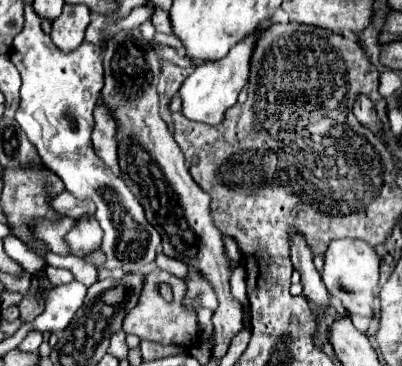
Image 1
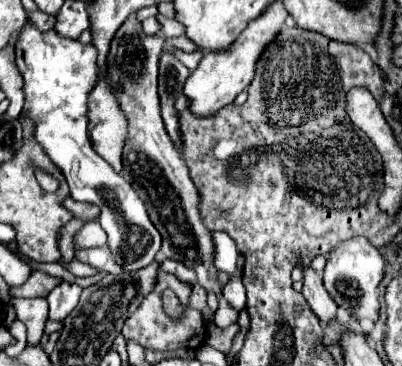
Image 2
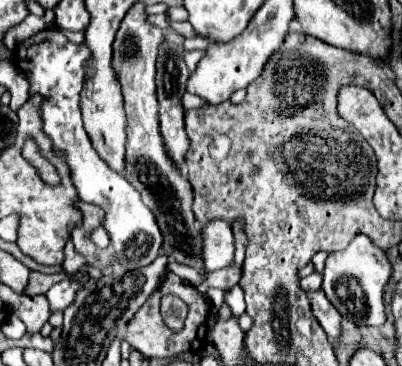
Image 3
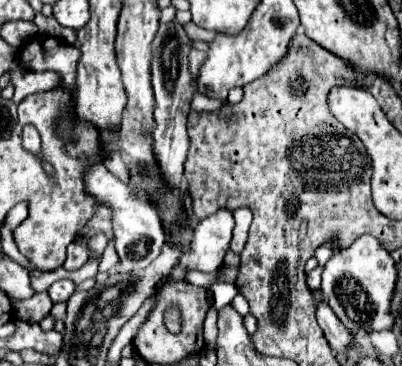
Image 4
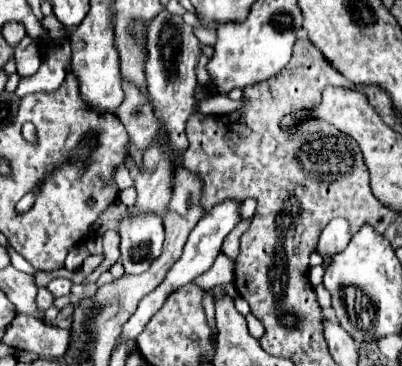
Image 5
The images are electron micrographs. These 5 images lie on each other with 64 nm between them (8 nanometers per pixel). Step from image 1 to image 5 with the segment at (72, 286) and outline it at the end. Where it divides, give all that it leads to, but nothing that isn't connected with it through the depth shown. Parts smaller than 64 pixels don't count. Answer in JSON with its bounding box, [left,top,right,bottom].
[48,278,72,296]

